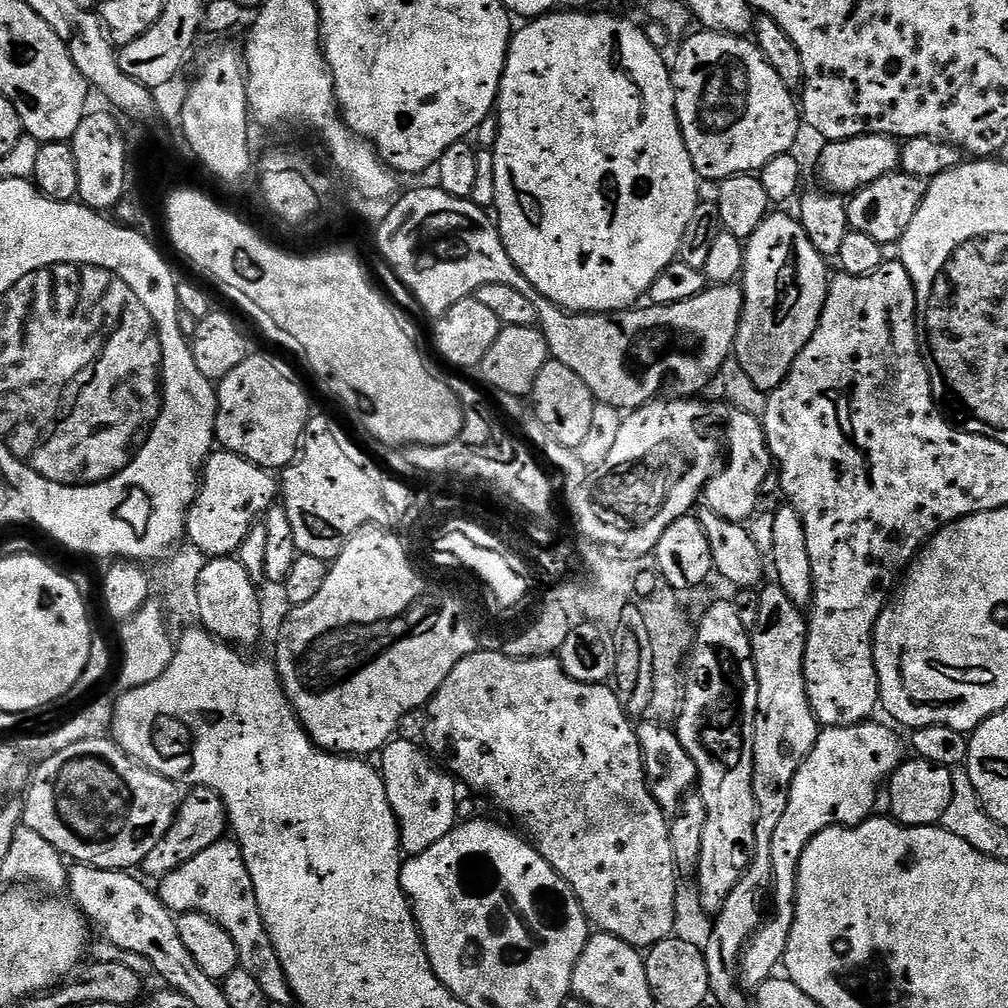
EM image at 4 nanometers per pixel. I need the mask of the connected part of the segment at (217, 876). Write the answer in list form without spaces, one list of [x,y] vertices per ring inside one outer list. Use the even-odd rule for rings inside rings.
[[[225,838],[214,846],[206,846],[206,850],[190,858],[186,866],[178,866],[178,870],[166,874],[159,881],[158,895],[173,914],[200,912],[206,918],[218,922],[218,926],[222,926],[222,930],[226,930],[226,934],[230,934],[234,940],[240,955],[239,967],[254,974],[266,998],[273,1005],[293,1003],[294,997],[288,989],[282,962],[278,962],[274,942],[270,942],[270,934],[264,929],[262,910],[258,910],[258,898],[254,894],[250,870],[246,870],[242,850],[235,839]]]

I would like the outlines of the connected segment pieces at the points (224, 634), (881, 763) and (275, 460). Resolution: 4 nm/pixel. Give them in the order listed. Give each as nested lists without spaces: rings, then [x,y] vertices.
[[[237,557],[209,559],[198,576],[196,593],[194,608],[200,611],[199,623],[205,632],[223,640],[225,644],[239,646],[244,650],[248,650],[251,644],[261,642],[259,589]]]
[[[872,723],[824,728],[814,742],[814,750],[810,750],[798,774],[794,774],[786,812],[778,821],[778,830],[774,830],[772,839],[772,884],[776,888],[776,916],[780,920],[772,920],[769,924],[767,921],[763,925],[762,935],[751,941],[751,951],[742,964],[742,984],[745,989],[755,990],[764,981],[773,979],[775,972],[772,971],[781,963],[788,939],[789,921],[796,907],[796,868],[805,846],[822,830],[855,826],[869,819],[871,812],[868,811],[876,800],[876,791],[885,787],[886,781],[906,759],[904,748],[896,737],[897,729]]]
[[[249,354],[247,358],[226,378],[219,381],[216,388],[216,439],[215,443],[225,452],[233,452],[260,468],[283,470],[297,459],[302,448],[304,427],[310,419],[308,396],[298,381],[292,380],[288,368],[272,356]]]

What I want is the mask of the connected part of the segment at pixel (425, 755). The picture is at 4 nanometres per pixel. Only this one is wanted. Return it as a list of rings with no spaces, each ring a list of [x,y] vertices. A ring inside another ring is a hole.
[[[393,738],[382,751],[385,758],[380,772],[384,777],[388,801],[400,827],[400,846],[408,856],[416,856],[434,846],[434,842],[456,827],[458,784],[443,767],[434,763],[433,757],[415,740]]]

